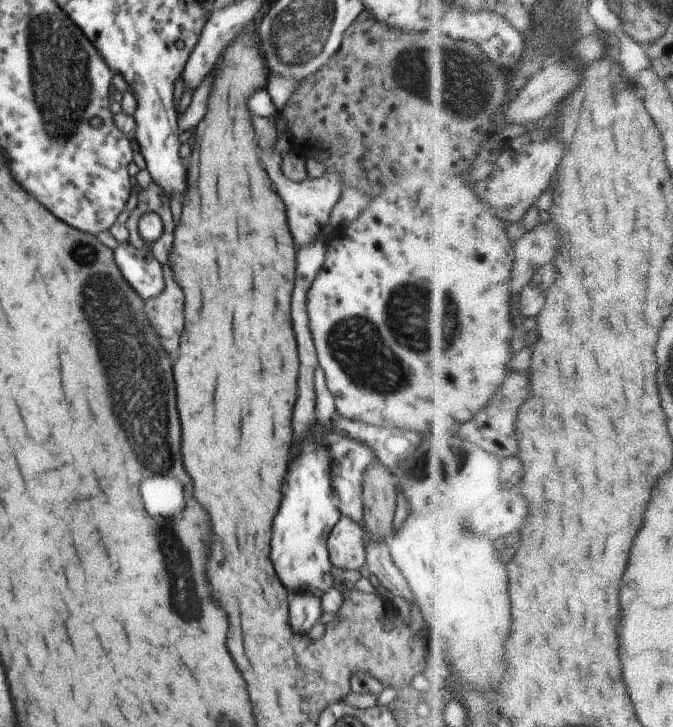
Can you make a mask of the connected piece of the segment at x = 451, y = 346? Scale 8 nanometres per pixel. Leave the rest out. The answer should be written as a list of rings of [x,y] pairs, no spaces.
[[[408,170],[400,178],[396,178],[390,188],[386,188],[381,195],[372,198],[368,208],[364,212],[360,213],[360,216],[351,222],[346,228],[338,229],[334,231],[332,236],[328,240],[327,251],[325,254],[324,262],[313,280],[311,287],[307,292],[307,313],[309,318],[309,329],[312,333],[312,338],[317,350],[317,357],[319,366],[323,368],[325,372],[326,384],[329,391],[334,396],[336,414],[348,417],[358,422],[371,424],[372,426],[386,427],[386,428],[401,428],[409,431],[414,431],[421,434],[450,434],[458,427],[465,425],[469,420],[472,420],[482,409],[485,409],[489,405],[489,402],[500,392],[502,386],[508,381],[510,376],[510,360],[514,358],[512,354],[512,336],[514,336],[514,324],[512,324],[512,293],[513,293],[513,272],[516,269],[516,243],[509,237],[510,222],[503,221],[498,218],[497,215],[490,212],[491,208],[481,199],[473,190],[473,183],[466,182],[460,175],[452,175],[450,173],[434,175],[433,173],[422,173],[420,170],[412,171]]]

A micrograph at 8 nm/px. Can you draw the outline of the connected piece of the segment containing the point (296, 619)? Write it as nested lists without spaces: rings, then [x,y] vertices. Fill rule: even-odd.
[[[298,593],[290,598],[290,620],[288,622],[296,634],[308,636],[322,614],[320,599],[313,594]]]

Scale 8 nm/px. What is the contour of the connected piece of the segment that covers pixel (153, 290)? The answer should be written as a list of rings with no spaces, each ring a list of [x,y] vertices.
[[[129,242],[119,243],[113,250],[114,262],[126,282],[144,300],[156,296],[164,290],[164,273],[161,264],[150,249],[136,248]]]

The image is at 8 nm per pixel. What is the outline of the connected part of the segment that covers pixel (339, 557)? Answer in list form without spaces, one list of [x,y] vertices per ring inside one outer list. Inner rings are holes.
[[[341,515],[327,540],[330,562],[342,570],[359,570],[365,563],[365,536],[360,524]]]

